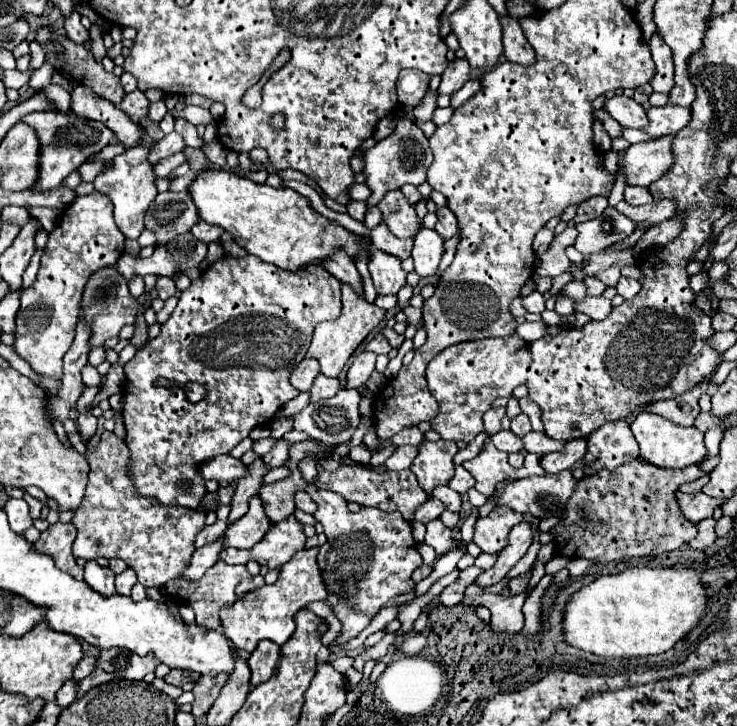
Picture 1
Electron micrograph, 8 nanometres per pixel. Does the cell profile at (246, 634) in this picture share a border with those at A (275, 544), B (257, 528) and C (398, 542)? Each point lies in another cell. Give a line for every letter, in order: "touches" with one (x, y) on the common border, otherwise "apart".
A: touches (292, 557)
B: apart
C: touches (322, 574)

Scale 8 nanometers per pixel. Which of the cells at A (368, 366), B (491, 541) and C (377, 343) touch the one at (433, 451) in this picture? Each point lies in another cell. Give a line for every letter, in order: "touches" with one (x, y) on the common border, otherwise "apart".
A: apart
B: apart
C: apart

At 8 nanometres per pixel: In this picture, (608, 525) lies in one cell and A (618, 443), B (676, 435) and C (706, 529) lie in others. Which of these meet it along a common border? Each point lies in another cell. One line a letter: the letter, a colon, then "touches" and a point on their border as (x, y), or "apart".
A: touches (619, 465)
B: touches (663, 467)
C: touches (697, 526)

